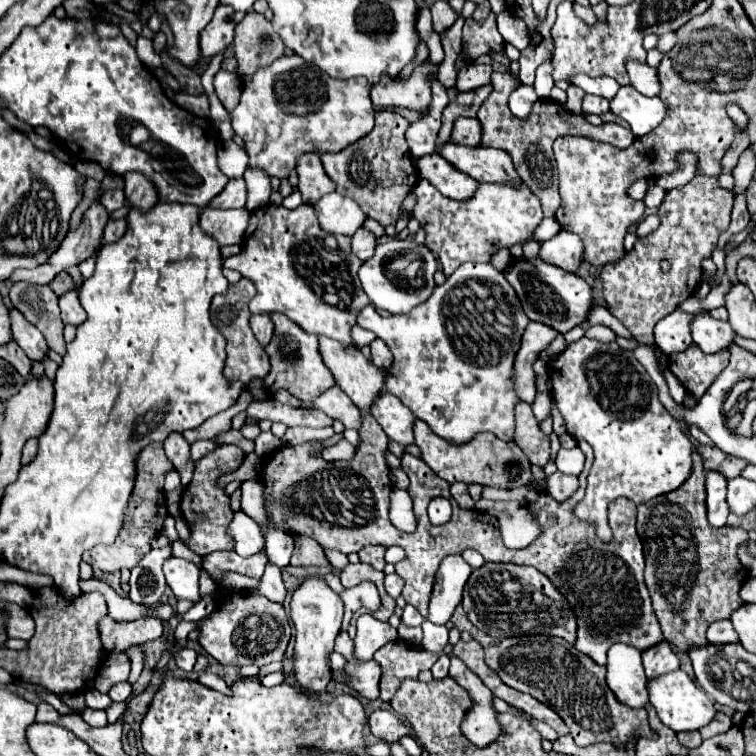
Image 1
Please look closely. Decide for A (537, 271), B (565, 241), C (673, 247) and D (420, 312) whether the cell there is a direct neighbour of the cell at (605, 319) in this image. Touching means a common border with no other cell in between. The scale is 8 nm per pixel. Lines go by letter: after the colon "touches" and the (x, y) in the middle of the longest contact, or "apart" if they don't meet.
A: touches (588, 315)
B: apart
C: touches (621, 322)
D: apart

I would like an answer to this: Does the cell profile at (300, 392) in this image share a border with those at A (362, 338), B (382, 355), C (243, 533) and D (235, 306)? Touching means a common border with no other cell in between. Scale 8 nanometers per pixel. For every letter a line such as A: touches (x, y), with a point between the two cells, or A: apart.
A: apart
B: apart
C: apart
D: touches (269, 362)

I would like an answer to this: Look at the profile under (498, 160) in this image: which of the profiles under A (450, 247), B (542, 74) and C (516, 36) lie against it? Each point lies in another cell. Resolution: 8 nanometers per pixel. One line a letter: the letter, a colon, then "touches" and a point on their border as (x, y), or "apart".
A: touches (501, 183)
B: apart
C: apart

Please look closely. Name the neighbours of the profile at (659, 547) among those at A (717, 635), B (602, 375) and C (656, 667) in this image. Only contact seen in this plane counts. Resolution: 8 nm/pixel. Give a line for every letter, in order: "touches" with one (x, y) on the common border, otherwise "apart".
A: touches (711, 623)
B: touches (674, 489)
C: touches (670, 644)

